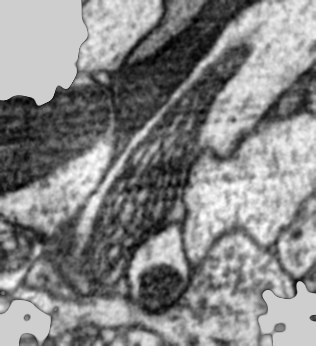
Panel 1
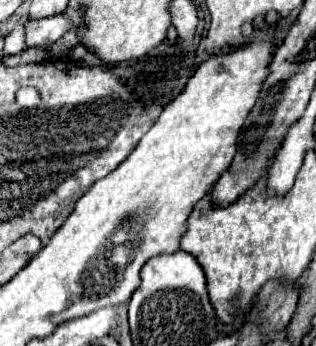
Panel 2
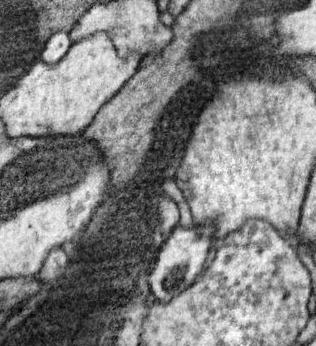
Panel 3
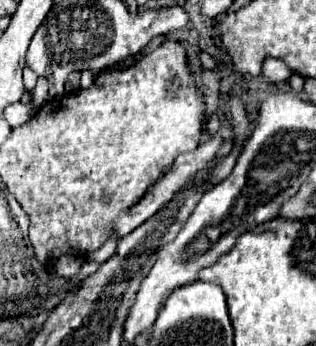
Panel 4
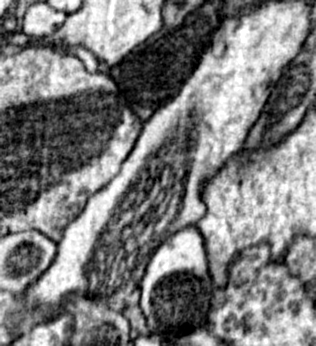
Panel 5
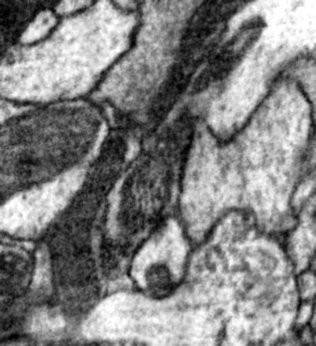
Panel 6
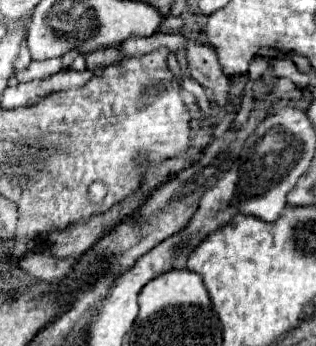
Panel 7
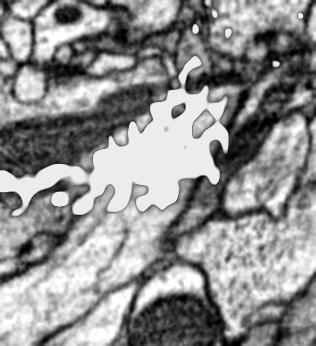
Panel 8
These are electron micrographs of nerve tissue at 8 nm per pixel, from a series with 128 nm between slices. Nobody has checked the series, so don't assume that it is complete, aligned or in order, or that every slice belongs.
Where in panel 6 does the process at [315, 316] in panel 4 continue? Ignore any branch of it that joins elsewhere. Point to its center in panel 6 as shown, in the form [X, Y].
[257, 170]

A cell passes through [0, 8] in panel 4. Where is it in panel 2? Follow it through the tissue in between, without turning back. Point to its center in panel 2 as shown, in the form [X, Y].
[52, 2]

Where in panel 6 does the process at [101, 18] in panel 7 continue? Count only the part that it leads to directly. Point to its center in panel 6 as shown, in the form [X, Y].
[40, 27]

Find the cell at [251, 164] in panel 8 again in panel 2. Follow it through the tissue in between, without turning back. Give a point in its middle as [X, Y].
[290, 158]

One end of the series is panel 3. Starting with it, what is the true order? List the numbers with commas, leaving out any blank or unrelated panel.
3, 6, 1, 5, 2, 8, 7, 4

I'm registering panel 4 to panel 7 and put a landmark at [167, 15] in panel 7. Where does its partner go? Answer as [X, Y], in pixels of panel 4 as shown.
[173, 20]

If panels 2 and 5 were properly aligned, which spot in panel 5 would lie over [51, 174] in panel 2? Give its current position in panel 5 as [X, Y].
[60, 166]

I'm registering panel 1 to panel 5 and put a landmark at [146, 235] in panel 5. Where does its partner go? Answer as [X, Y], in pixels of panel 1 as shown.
[134, 235]

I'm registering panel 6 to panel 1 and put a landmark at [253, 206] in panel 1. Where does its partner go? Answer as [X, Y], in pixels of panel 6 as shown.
[253, 209]

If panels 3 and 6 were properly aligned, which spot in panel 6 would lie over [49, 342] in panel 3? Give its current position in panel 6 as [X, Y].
[31, 318]

